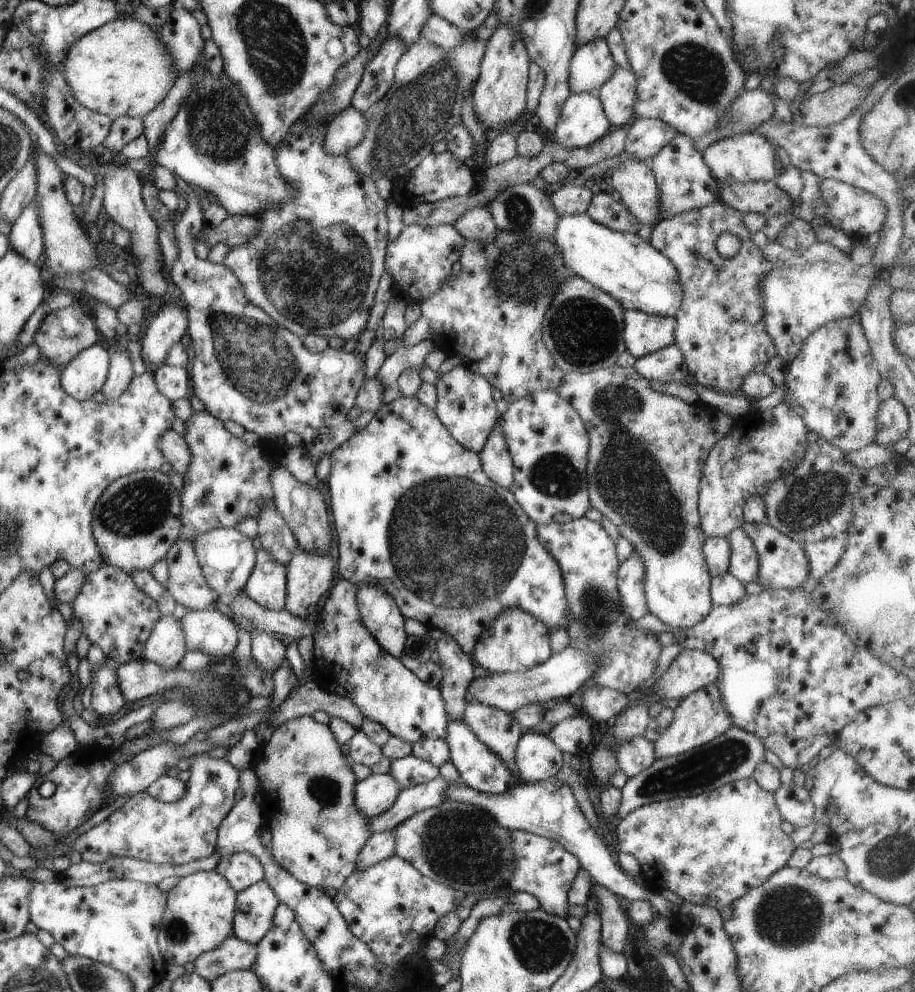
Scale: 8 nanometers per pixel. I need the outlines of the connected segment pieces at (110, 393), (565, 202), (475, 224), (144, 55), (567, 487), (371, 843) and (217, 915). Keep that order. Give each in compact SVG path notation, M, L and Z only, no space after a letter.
M114 350L110 355L108 373L100 391L106 400L115 398L127 388L133 377L128 352Z
M575 184L561 185L560 189L555 188L549 194L549 202L558 216L585 213L591 198L593 198L593 192L589 190L588 184L581 186L575 186Z
M471 208L461 214L452 225L465 240L495 240L497 228L487 208Z
M115 18L75 40L73 46L65 50L65 58L60 67L67 86L71 88L71 96L81 106L108 116L111 120L119 116L143 118L165 98L165 94L178 77L173 70L169 52L157 38L157 30L131 18Z
M535 390L510 402L507 410L499 414L496 420L503 430L513 463L512 482L508 489L527 518L539 526L551 522L561 524L584 516L590 506L586 471L589 435L573 406L559 398L556 392Z
M393 829L384 830L366 837L363 848L357 854L353 870L371 868L373 864L377 864L381 859L393 855L393 848L395 848L395 834L393 832L395 832Z
M192 872L178 877L177 884L166 892L166 904L159 922L157 944L167 964L185 966L199 954L217 948L232 934L236 892L217 872Z

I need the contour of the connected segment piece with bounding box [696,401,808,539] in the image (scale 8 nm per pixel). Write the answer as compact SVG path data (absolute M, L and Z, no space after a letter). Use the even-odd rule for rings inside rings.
M783 401L773 406L769 410L762 412L752 411L745 419L738 419L731 426L729 434L721 436L709 450L705 464L701 470L698 500L696 509L699 513L699 526L707 539L714 537L724 537L732 529L741 526L744 522L743 504L751 496L763 498L769 484L775 482L779 476L793 470L805 454L805 444L807 429L803 420L795 414Z

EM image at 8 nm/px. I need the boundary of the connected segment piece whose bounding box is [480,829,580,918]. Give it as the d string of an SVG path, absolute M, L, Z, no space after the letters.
M511 829L510 831L511 852L515 856L513 876L503 886L480 893L480 895L483 897L505 897L505 894L511 894L511 892L526 892L537 900L538 908L543 912L559 916L559 918L566 917L569 905L566 894L571 888L571 882L575 878L577 870L580 868L577 858L549 838L537 836L531 832L523 832L523 830Z

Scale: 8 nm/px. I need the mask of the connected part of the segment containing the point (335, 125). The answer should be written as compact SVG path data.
M349 105L336 114L325 126L323 150L331 156L345 155L347 150L357 146L365 136L367 124L362 112Z

